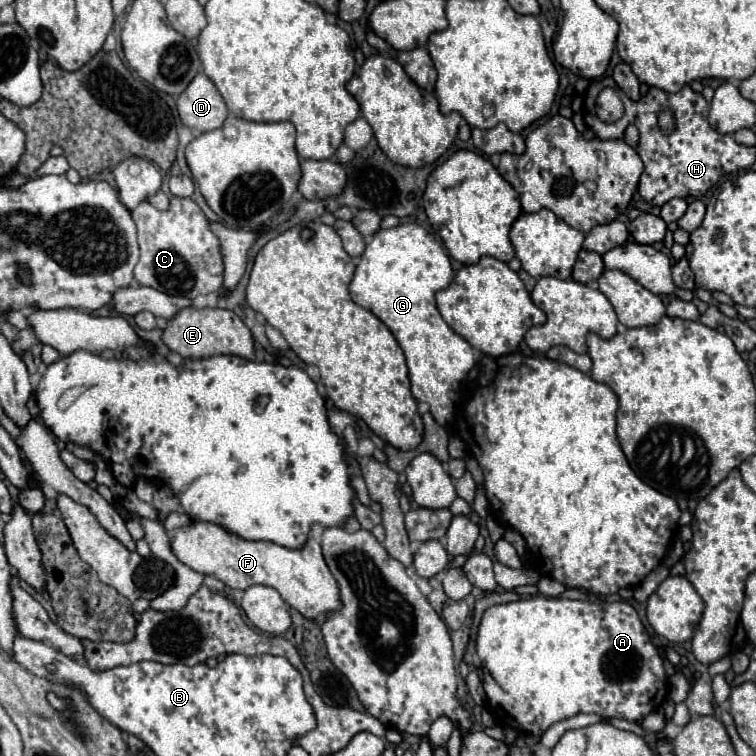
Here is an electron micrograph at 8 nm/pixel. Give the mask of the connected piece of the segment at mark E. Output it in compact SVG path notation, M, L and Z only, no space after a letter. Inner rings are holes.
M183 308L177 312L173 320L167 322L167 328L163 330L163 342L177 354L189 360L201 360L217 354L235 354L245 360L255 360L255 348L253 348L253 336L251 330L243 324L243 320L231 312L221 308Z

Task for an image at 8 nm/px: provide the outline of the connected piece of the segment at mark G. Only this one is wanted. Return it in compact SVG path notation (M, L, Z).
M409 222L379 230L373 236L349 286L353 302L373 312L399 342L409 368L411 394L431 406L431 414L441 426L453 422L459 384L475 366L471 344L447 326L435 304L435 292L447 288L451 280L453 268L439 239L419 224Z

